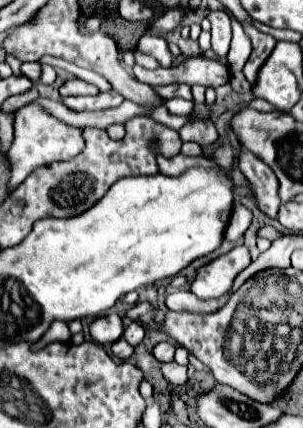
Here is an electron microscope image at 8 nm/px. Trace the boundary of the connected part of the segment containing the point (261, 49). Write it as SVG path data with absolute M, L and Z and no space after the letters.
M243 24L243 28L245 28L245 34L251 38L251 44L253 44L253 52L251 52L251 56L243 68L243 74L249 80L249 84L253 84L253 82L257 82L257 74L259 74L261 66L265 64L265 60L269 58L271 50L275 48L277 40L273 36L259 32L253 24Z

